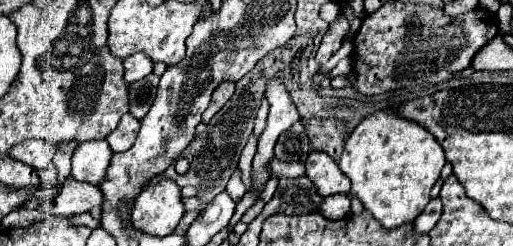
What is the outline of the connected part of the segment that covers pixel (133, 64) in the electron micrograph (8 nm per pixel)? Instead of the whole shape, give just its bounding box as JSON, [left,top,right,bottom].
[123,53,153,81]

